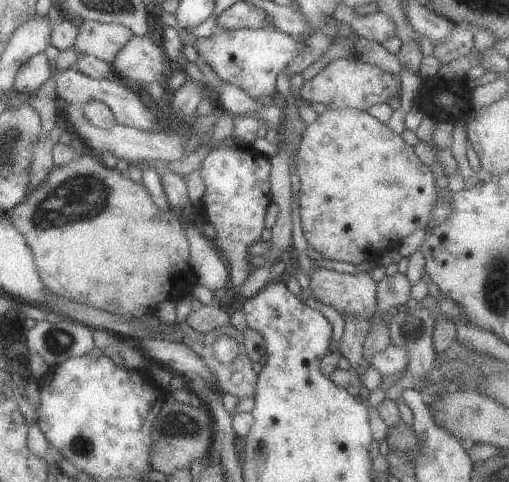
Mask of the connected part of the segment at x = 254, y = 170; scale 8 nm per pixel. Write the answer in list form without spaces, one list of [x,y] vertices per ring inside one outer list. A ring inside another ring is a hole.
[[[229,147],[213,148],[200,164],[200,174],[204,181],[204,194],[202,195],[202,206],[207,222],[212,224],[216,230],[216,246],[224,255],[229,266],[229,279],[239,296],[239,286],[246,280],[246,277],[255,269],[248,266],[249,258],[246,249],[260,240],[264,230],[264,218],[266,208],[271,204],[271,173],[270,158],[260,155],[252,147],[245,150],[235,150]]]

